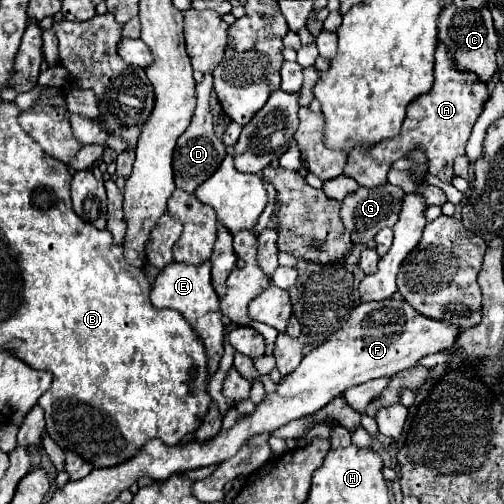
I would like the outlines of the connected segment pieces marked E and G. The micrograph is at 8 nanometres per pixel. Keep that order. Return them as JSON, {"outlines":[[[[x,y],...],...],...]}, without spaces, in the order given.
{"outlines":[[[[171,262],[161,270],[161,274],[155,278],[155,284],[151,288],[151,302],[157,308],[173,308],[189,320],[191,328],[199,334],[199,338],[205,344],[205,352],[209,358],[209,374],[215,374],[223,356],[223,314],[219,310],[219,296],[211,284],[211,264],[181,264],[181,262]]],[[[389,182],[377,188],[357,188],[343,200],[341,218],[345,220],[345,228],[351,232],[351,240],[355,244],[367,244],[381,228],[393,226],[397,222],[401,204],[403,204],[403,188],[393,186]]]]}

